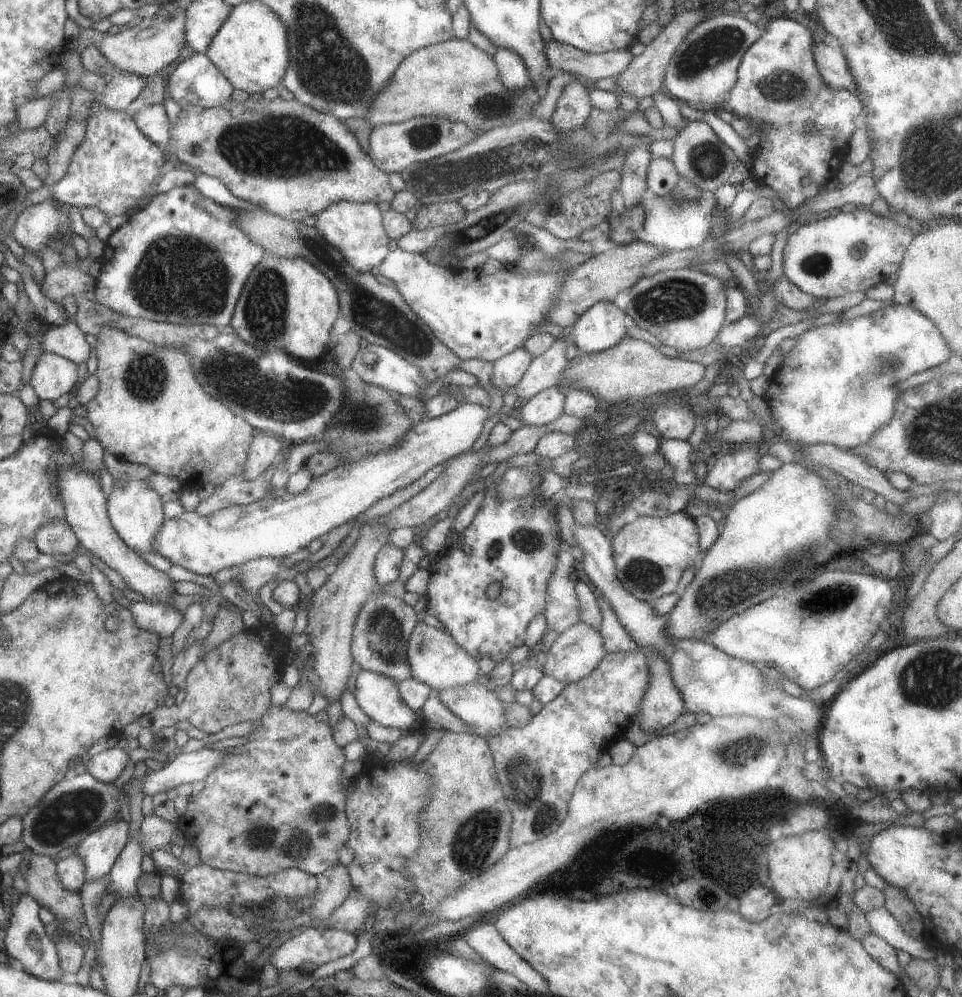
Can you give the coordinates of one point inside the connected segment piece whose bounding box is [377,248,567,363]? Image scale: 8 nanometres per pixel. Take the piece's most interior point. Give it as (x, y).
(477, 316)

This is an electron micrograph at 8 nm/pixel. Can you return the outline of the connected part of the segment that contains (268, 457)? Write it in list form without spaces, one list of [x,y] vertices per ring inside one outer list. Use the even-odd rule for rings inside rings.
[[[255,430],[249,444],[247,458],[243,462],[243,478],[248,481],[261,476],[270,467],[279,450],[285,446],[286,443],[282,438],[267,430]]]

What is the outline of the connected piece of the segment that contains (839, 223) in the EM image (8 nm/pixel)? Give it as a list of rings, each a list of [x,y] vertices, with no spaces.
[[[845,207],[841,212],[830,214],[827,218],[806,222],[788,235],[781,256],[783,275],[795,288],[813,298],[828,299],[842,297],[847,292],[865,291],[870,286],[892,279],[912,235],[907,226],[899,226],[889,218],[877,216],[868,207]]]

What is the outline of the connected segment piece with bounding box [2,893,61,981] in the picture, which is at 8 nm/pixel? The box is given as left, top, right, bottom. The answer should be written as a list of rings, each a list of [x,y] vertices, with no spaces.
[[[21,894],[21,898],[17,900],[15,908],[11,910],[9,924],[5,930],[5,940],[2,950],[7,954],[11,966],[15,966],[35,978],[41,980],[58,980],[61,971],[57,964],[57,955],[55,954],[55,946],[49,935],[43,930],[43,924],[39,921],[37,912],[40,909],[39,904],[29,896],[29,894]]]

